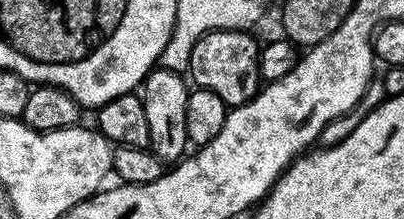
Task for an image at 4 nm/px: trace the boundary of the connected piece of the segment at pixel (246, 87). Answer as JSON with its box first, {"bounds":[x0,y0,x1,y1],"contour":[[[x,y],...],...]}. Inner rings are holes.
{"bounds":[188,29,263,107],"contour":[[[221,29],[203,34],[191,48],[188,80],[198,89],[206,89],[219,95],[219,99],[223,99],[227,107],[247,103],[263,85],[257,66],[259,41],[256,41],[253,35],[246,30]]]}

